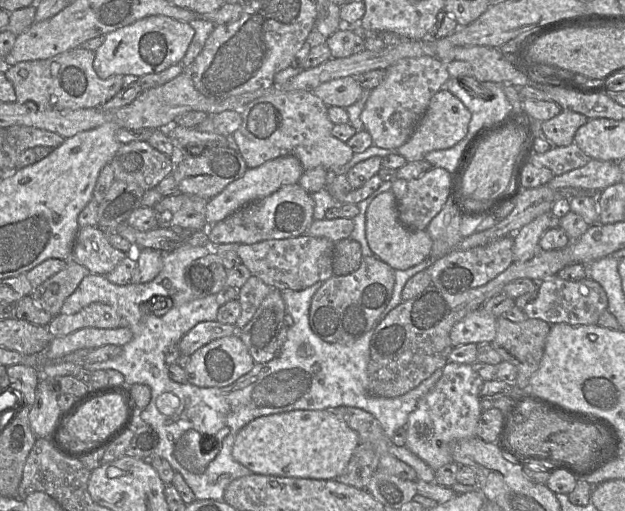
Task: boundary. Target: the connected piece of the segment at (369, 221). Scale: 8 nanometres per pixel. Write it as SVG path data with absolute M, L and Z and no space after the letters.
M391 190L377 195L369 204L366 211L366 237L375 256L394 270L406 270L430 257L432 239L428 231L411 230L401 224Z

